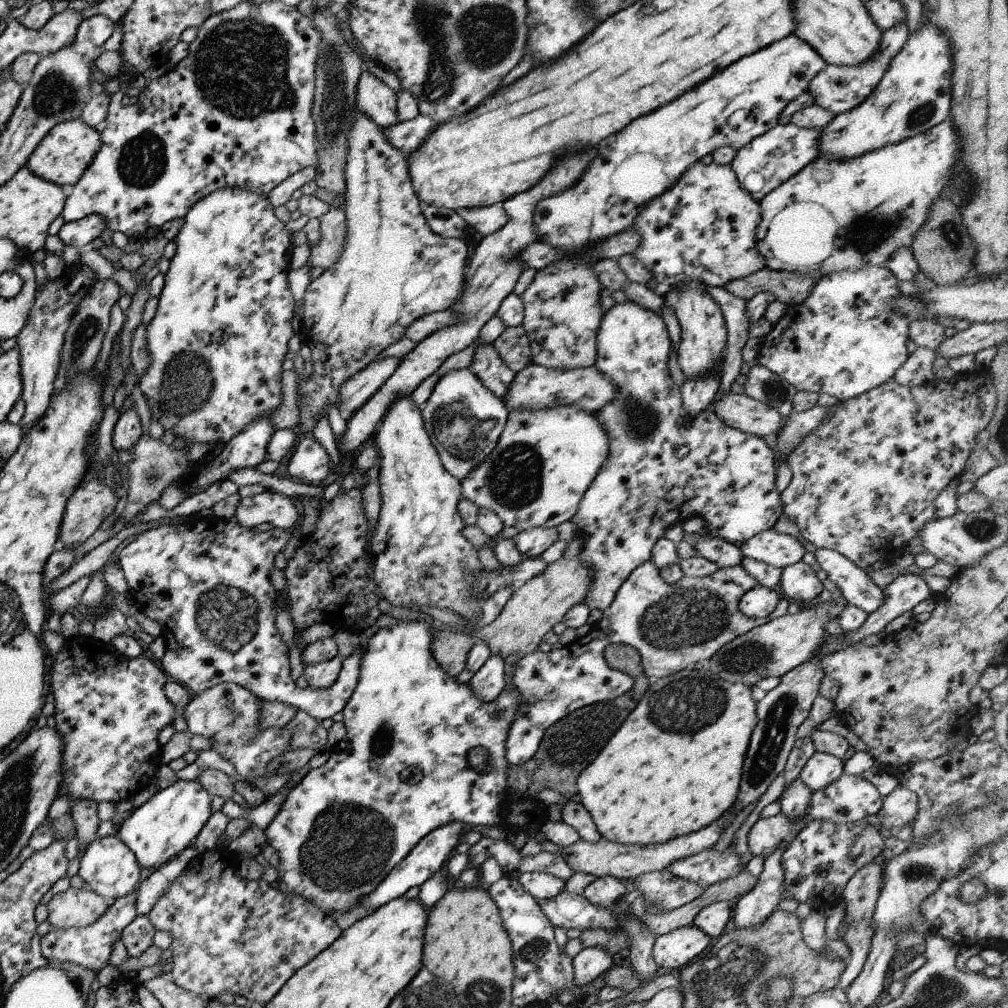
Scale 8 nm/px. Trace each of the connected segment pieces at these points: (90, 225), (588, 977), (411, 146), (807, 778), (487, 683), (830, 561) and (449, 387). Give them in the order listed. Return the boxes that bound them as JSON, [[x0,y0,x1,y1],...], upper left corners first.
[[57,214,107,250],[573,947,613,989],[383,114,442,156],[799,751,844,793],[468,655,506,702],[814,549,884,615],[421,365,509,481]]

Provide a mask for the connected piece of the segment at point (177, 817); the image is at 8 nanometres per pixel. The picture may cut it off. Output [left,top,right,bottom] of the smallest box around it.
[114,779,213,868]

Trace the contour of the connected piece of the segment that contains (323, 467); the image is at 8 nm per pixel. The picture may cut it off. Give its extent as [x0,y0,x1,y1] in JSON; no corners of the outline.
[288,434,332,485]

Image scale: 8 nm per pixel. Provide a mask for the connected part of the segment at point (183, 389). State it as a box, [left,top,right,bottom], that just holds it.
[139,186,295,446]

